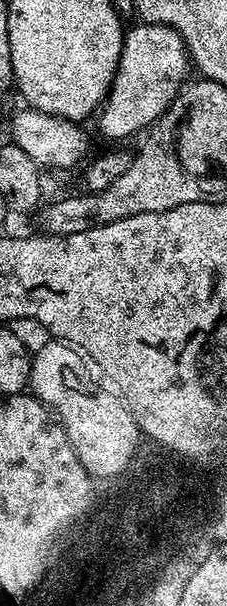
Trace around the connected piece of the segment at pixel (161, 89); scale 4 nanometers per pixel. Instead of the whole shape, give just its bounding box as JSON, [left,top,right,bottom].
[97,22,189,139]

